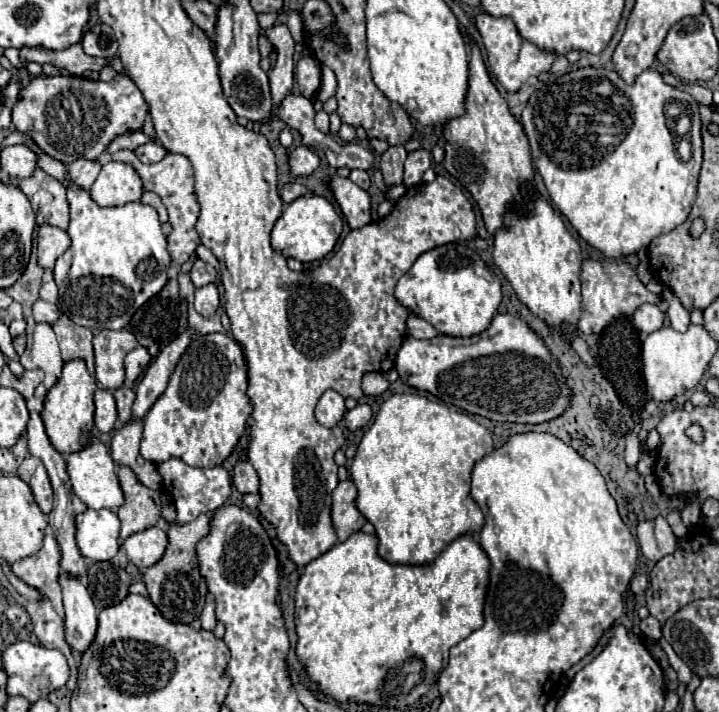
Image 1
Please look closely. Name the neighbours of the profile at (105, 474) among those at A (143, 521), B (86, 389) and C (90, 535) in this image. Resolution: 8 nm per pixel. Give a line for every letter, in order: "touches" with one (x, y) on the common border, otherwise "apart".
A: touches (120, 486)
B: touches (81, 448)
C: touches (101, 509)

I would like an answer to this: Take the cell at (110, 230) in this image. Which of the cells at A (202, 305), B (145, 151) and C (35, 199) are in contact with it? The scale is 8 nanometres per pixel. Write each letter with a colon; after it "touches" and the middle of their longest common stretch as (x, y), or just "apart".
A: apart
B: apart
C: touches (65, 192)

